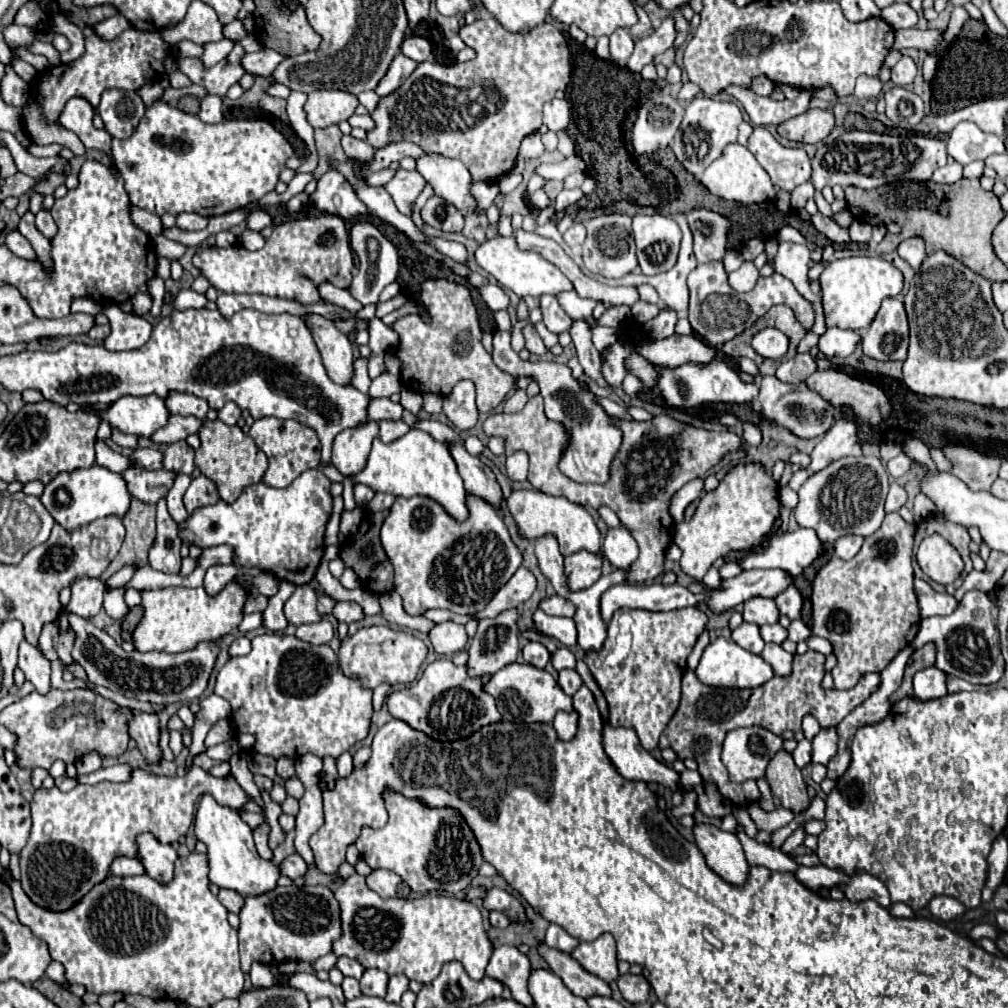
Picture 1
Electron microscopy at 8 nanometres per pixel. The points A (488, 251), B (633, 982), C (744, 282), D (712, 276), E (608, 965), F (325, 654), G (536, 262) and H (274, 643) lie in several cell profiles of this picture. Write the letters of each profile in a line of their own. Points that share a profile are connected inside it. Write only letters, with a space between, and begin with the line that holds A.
A G
B
C
D
E
F H

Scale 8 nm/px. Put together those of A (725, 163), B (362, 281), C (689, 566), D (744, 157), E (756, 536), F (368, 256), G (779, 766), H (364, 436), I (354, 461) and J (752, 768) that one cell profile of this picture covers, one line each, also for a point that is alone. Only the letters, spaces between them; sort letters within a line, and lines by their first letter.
A D
B F
C E
G
H I
J

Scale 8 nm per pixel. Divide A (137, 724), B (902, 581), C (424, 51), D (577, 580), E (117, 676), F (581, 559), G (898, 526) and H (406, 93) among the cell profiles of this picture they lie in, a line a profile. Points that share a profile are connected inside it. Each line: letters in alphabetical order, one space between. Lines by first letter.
A
B G
C
D F
E
H

